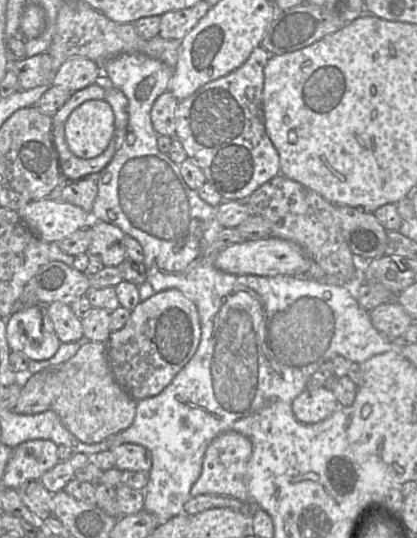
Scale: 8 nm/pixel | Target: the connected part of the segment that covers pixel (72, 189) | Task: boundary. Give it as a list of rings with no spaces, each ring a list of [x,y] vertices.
[[[93,177],[78,184],[60,184],[53,189],[48,198],[79,206],[90,215],[97,193],[98,186]]]

